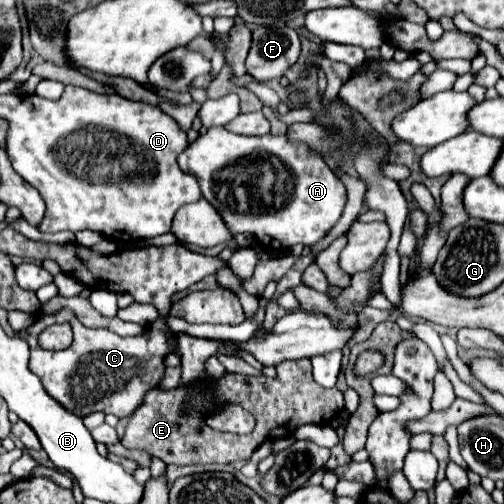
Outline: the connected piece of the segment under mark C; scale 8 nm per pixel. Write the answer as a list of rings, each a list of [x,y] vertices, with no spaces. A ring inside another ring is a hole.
[[[60,309],[58,313],[38,315],[26,331],[22,329],[16,335],[30,345],[30,369],[40,377],[48,395],[52,395],[52,399],[56,399],[62,407],[68,407],[68,411],[80,417],[102,411],[122,419],[134,413],[146,391],[160,383],[164,375],[162,359],[172,353],[172,347],[168,347],[166,341],[168,327],[162,321],[156,321],[148,329],[150,333],[140,337],[120,337],[108,329],[84,327],[72,311]],[[56,323],[70,323],[74,341],[64,351],[46,351],[38,345],[38,335]]]

